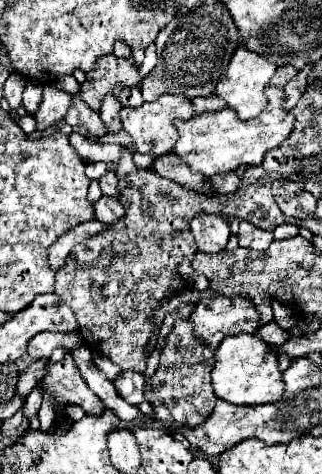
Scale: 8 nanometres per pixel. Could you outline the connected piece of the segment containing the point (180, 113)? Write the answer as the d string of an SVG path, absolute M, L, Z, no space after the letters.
M162 94L158 100L154 102L144 102L142 106L138 108L130 108L130 106L124 106L120 110L120 118L122 118L122 126L124 130L132 136L134 144L138 146L138 152L140 154L156 154L156 156L162 156L162 154L168 154L176 140L178 140L178 130L174 128L174 120L188 120L190 116L194 114L194 108L192 108L192 102L184 96L176 96L176 94Z

